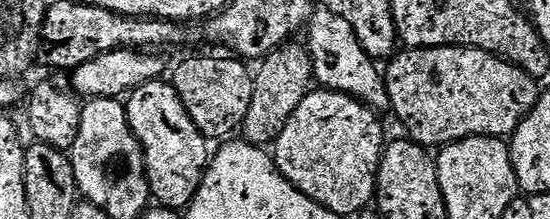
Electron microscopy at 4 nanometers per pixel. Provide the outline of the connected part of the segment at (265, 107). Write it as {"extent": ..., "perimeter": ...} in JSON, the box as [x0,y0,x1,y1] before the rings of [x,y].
{"extent":[241,41,313,145],"perimeter":[[[288,41],[282,47],[272,51],[262,60],[259,72],[254,72],[253,95],[249,111],[245,114],[241,126],[242,138],[256,145],[274,144],[276,137],[285,129],[289,117],[301,105],[307,92],[313,87],[313,72],[311,69],[311,52],[302,42]]]}

